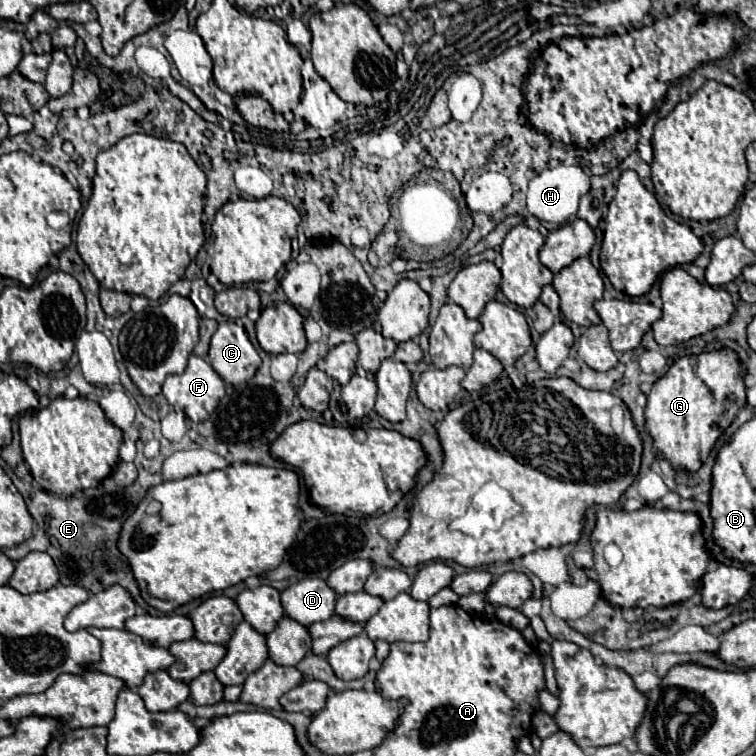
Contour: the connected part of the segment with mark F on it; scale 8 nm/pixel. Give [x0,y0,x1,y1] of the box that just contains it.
[163,355,225,423]

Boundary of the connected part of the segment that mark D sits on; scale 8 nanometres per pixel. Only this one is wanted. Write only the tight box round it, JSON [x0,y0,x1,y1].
[281,577,337,625]

